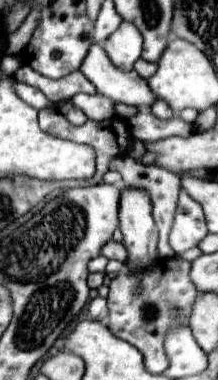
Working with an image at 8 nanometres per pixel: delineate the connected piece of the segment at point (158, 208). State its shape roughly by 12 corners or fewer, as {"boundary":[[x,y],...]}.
{"boundary":[[117,156],[109,170],[125,186],[141,186],[153,200],[159,256],[173,258],[167,242],[175,210],[175,174]]}

